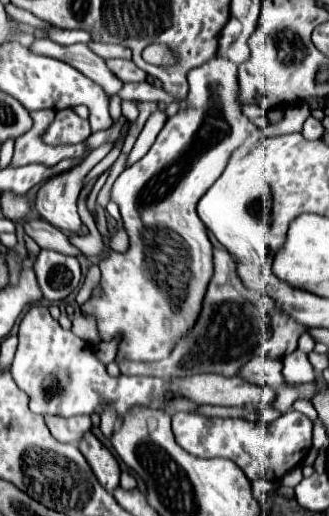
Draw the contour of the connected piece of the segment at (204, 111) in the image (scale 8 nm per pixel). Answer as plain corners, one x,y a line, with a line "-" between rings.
214,55
208,63
204,63
202,67
194,67
190,69
188,73
188,83
190,83
190,93
184,101
184,109
180,109
174,117
170,117
164,125
164,129
160,131
156,143
150,147
150,151
140,159
136,161
132,167
128,167
114,183
112,187
112,193
110,193
110,199
118,203
120,207
120,213
122,213
122,221
124,221
124,229
130,237
130,249
126,253
108,253
106,257
100,259
100,271
102,271
102,293
100,297
92,297
90,301
86,301
82,307
80,307
80,313
82,315
90,315
96,319
96,327
98,327
98,333
100,333
100,339
102,341
112,341
116,335
120,335
120,343
118,343
118,353
116,353
116,363
120,361
160,361
164,357
168,357
172,353
172,349
176,347
176,343
192,329
192,325
196,325
198,321
198,315
202,311
202,301
204,301
204,293
208,289
208,283
212,279
212,273
214,273
214,255
212,255
212,243
208,239
208,229
206,225
202,223
202,219
198,217
196,213
196,205
198,201
202,199
202,195
208,191
210,185
214,185
214,181
222,175
232,151
236,147
240,147
246,139
246,129
242,125
242,111
240,111
240,101
238,101
238,79
236,79
236,67
222,59
220,55

